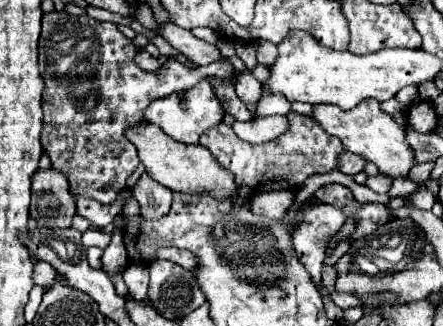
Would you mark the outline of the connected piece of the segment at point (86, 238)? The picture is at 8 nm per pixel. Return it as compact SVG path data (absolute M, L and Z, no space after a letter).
M91 228L91 230L87 230L87 232L83 234L81 243L83 246L85 246L85 248L89 248L89 246L107 248L109 240L111 240L111 234L105 234L105 232L101 232L101 230L95 230L95 228Z

